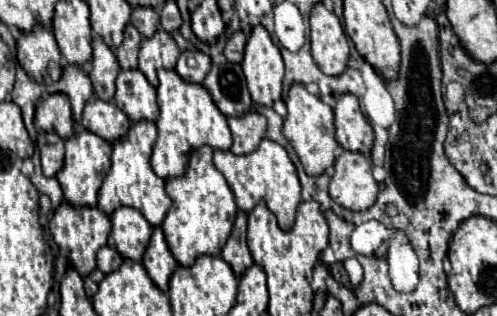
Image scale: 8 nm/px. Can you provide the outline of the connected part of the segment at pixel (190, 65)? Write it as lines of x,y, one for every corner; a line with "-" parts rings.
184,50
176,62
178,74
182,74
182,78
186,78
188,82
202,82
210,66
210,56
200,50

